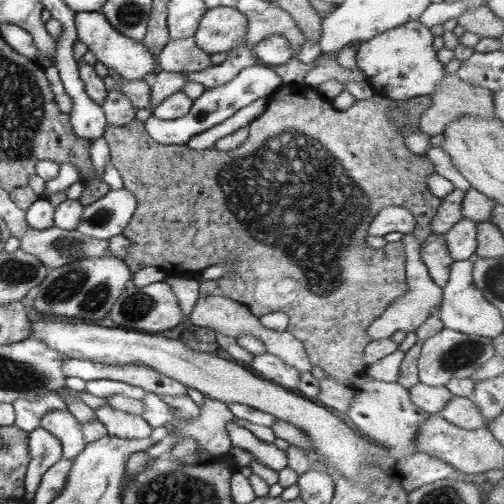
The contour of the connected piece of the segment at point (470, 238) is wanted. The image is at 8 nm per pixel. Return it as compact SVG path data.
M462 217L444 233L449 255L455 260L468 260L477 249L477 223Z

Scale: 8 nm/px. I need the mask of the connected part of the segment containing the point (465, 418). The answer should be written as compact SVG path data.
M453 396L446 407L438 413L452 424L465 429L482 428L485 418L473 400L465 397Z

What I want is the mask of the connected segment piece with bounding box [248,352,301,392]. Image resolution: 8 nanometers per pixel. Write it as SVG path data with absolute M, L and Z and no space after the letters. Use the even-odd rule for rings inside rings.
M265 352L260 356L254 356L254 360L252 360L248 368L254 370L262 379L272 381L283 388L297 392L301 373L296 368L284 364L274 354Z

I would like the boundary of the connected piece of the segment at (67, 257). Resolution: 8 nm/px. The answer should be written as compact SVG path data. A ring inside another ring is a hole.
M29 226L20 239L20 249L33 254L50 269L60 268L81 258L98 258L108 250L109 239L100 240L56 226L36 230Z

